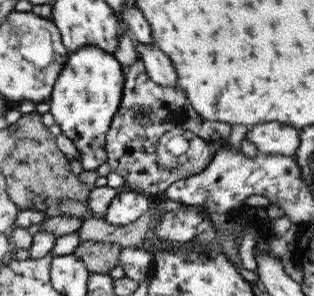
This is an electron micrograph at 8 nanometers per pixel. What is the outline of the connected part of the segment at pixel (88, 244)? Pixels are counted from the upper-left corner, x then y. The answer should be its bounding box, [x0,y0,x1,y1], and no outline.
[74,241,122,274]

